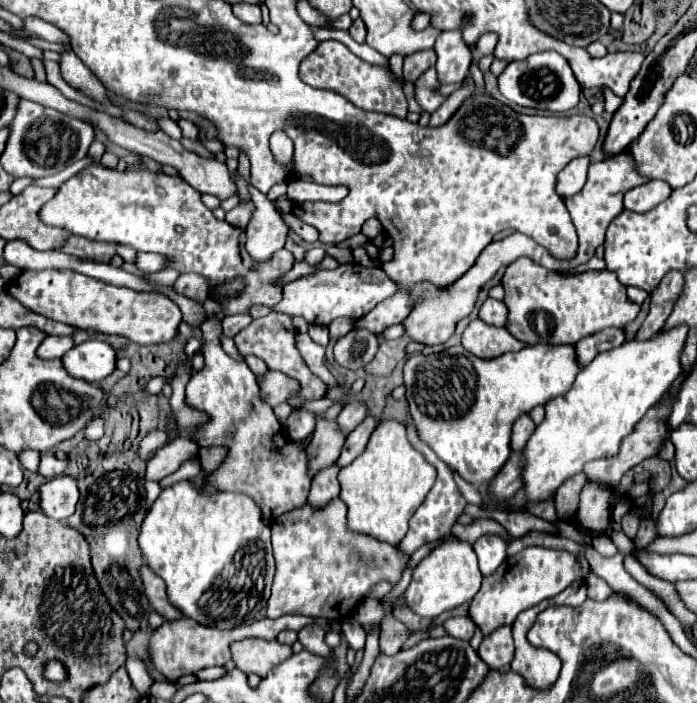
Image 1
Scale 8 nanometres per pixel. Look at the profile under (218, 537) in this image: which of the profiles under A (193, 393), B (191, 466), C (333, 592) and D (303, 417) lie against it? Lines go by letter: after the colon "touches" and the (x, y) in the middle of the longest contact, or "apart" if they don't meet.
A: touches (245, 495)
B: touches (176, 482)
C: touches (274, 566)
D: apart

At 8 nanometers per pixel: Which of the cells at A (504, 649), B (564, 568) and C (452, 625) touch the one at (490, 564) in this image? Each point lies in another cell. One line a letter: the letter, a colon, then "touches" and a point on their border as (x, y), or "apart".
A: apart
B: touches (496, 569)
C: apart

